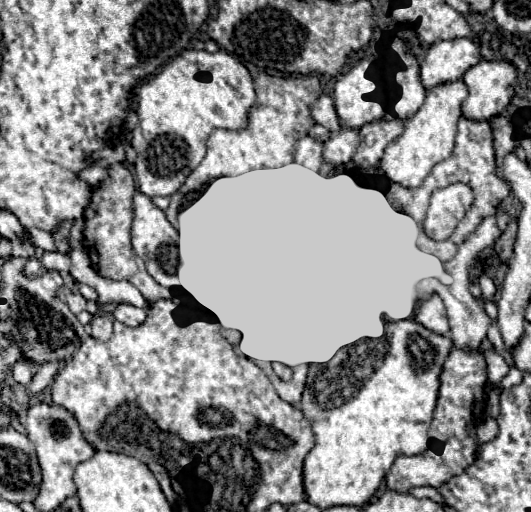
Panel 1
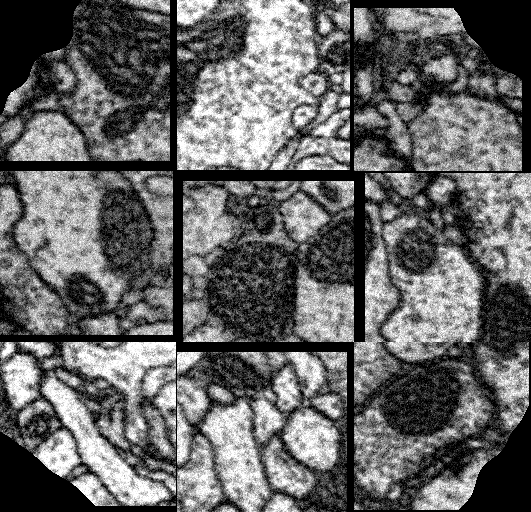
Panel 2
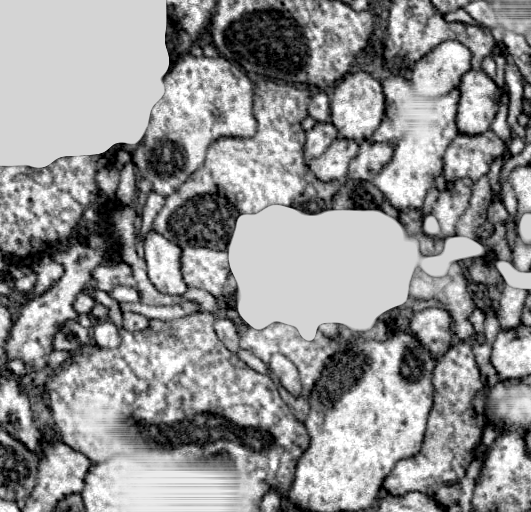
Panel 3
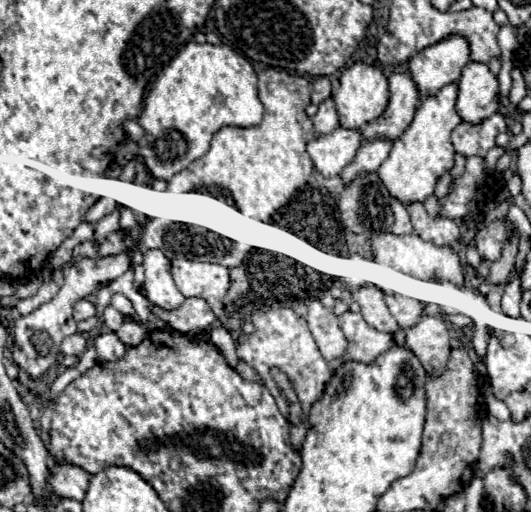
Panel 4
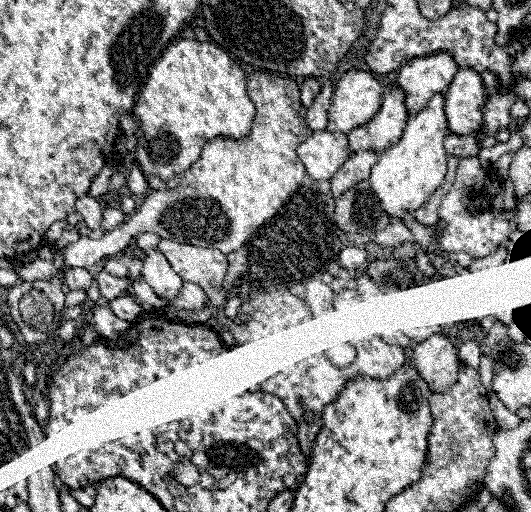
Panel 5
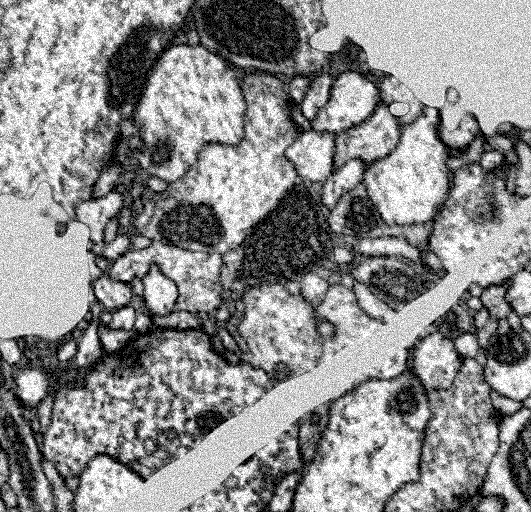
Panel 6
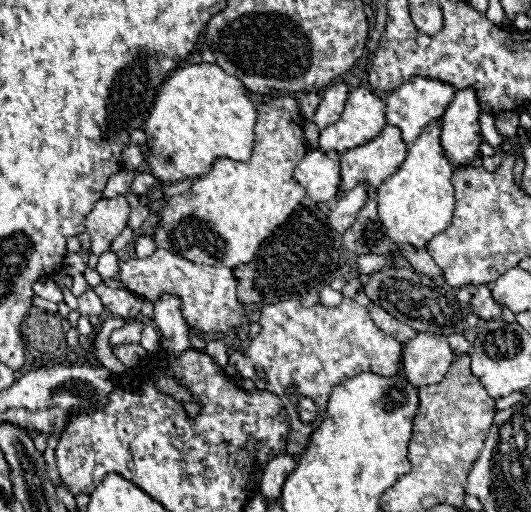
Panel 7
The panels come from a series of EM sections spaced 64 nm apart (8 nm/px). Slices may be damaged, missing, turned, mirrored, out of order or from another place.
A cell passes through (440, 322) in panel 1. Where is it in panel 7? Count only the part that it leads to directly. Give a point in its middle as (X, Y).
(427, 360)

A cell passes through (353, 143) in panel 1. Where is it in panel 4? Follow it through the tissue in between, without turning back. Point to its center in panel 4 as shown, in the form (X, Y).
(331, 154)

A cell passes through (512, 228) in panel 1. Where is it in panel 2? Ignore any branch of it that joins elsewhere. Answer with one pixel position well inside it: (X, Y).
(109, 417)

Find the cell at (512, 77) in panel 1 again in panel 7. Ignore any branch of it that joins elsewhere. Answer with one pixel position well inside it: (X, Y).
(461, 135)

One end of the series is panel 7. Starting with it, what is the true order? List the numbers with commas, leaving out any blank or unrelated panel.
7, 6, 5, 4, 3, 2, 1

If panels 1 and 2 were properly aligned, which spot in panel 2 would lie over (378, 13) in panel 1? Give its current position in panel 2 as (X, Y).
(369, 500)

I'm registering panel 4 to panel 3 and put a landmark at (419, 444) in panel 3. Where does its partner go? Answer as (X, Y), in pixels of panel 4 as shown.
(415, 459)

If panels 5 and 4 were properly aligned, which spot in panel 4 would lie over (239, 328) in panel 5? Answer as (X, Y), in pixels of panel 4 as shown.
(243, 351)

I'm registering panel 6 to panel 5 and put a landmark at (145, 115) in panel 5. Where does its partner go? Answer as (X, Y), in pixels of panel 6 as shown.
(143, 120)

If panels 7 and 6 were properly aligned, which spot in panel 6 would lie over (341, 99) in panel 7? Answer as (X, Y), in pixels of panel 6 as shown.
(329, 84)

